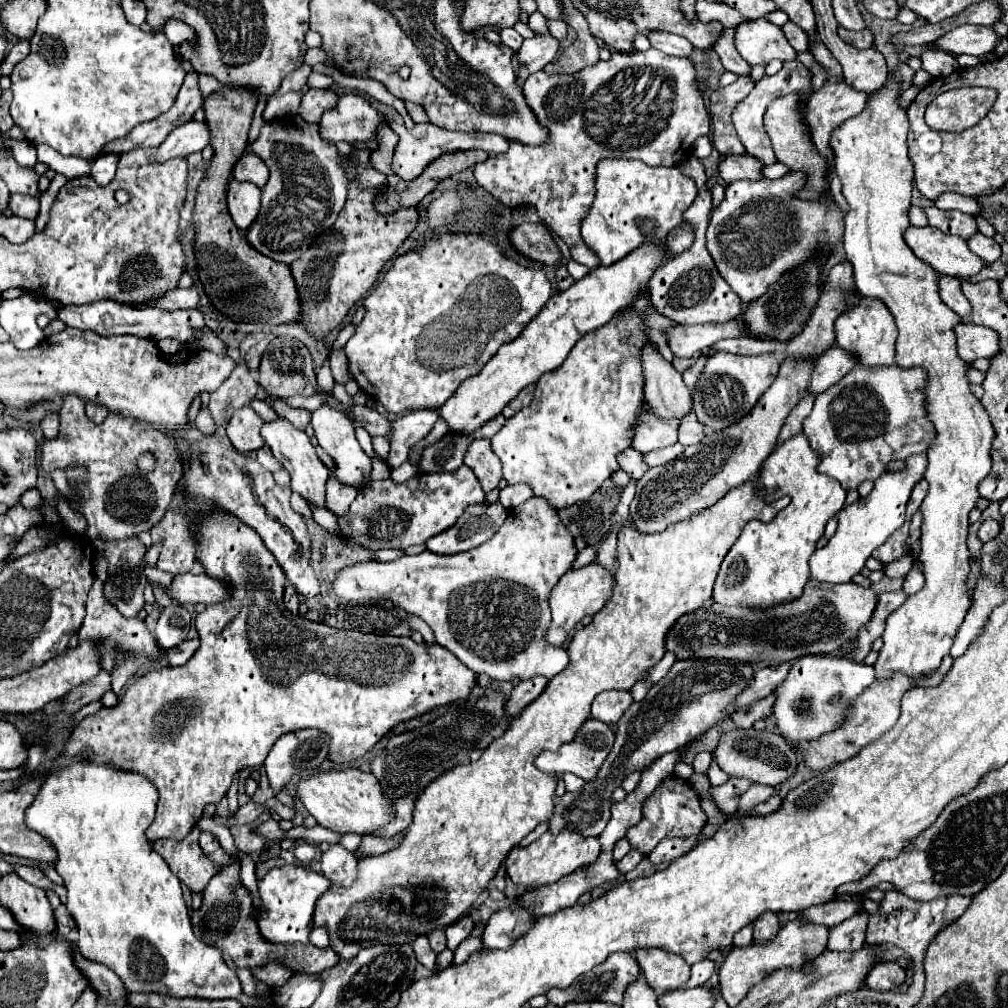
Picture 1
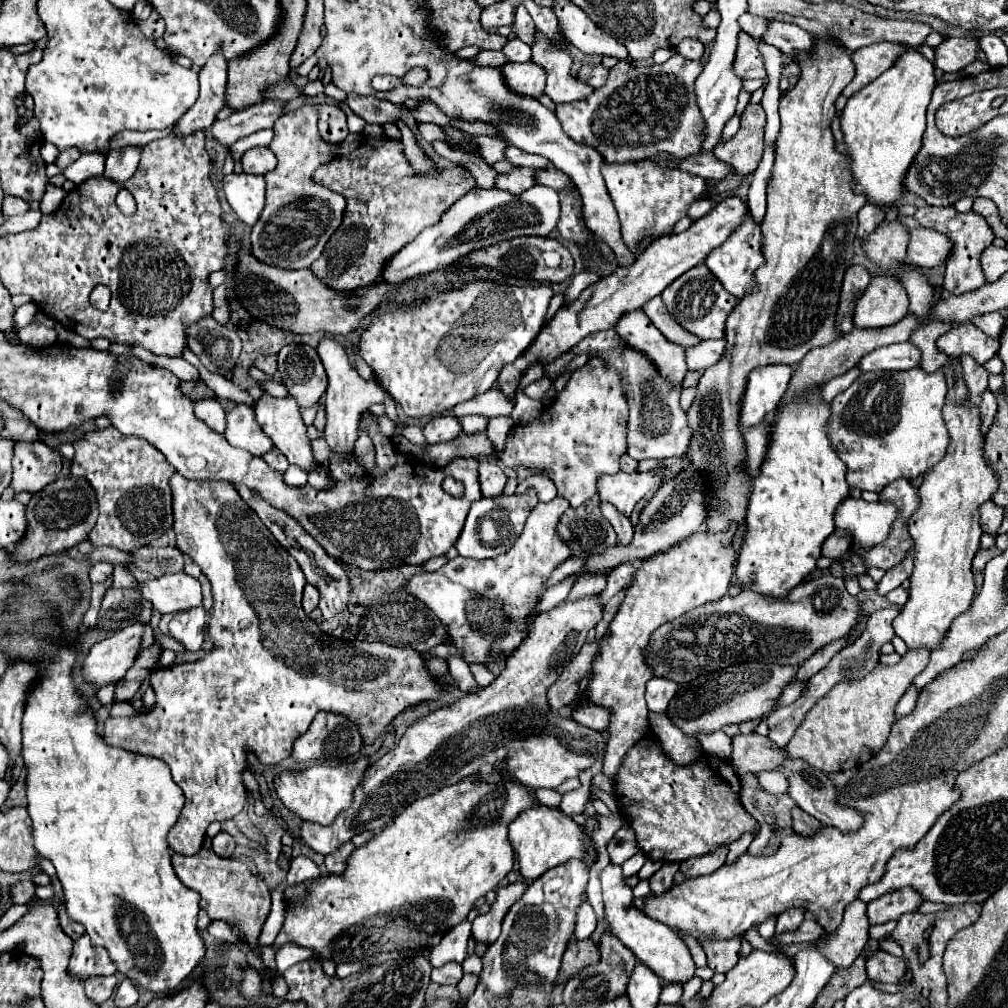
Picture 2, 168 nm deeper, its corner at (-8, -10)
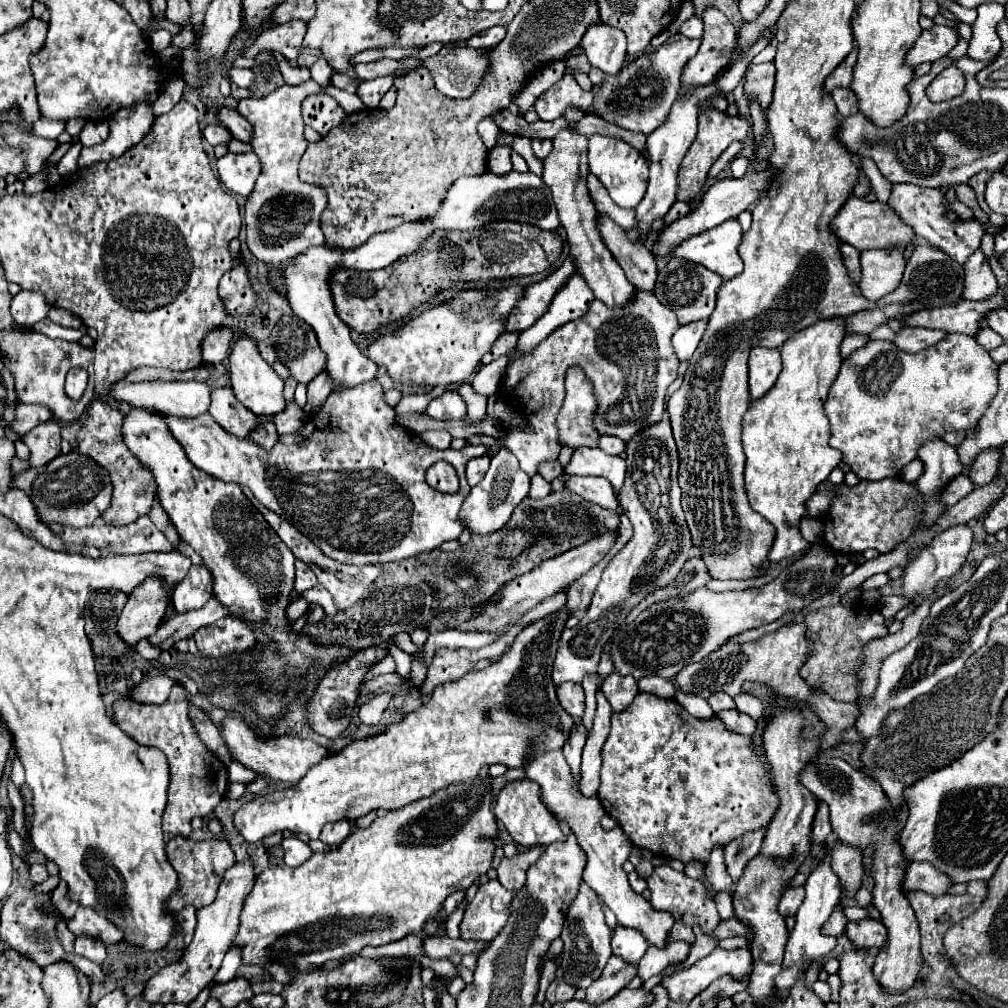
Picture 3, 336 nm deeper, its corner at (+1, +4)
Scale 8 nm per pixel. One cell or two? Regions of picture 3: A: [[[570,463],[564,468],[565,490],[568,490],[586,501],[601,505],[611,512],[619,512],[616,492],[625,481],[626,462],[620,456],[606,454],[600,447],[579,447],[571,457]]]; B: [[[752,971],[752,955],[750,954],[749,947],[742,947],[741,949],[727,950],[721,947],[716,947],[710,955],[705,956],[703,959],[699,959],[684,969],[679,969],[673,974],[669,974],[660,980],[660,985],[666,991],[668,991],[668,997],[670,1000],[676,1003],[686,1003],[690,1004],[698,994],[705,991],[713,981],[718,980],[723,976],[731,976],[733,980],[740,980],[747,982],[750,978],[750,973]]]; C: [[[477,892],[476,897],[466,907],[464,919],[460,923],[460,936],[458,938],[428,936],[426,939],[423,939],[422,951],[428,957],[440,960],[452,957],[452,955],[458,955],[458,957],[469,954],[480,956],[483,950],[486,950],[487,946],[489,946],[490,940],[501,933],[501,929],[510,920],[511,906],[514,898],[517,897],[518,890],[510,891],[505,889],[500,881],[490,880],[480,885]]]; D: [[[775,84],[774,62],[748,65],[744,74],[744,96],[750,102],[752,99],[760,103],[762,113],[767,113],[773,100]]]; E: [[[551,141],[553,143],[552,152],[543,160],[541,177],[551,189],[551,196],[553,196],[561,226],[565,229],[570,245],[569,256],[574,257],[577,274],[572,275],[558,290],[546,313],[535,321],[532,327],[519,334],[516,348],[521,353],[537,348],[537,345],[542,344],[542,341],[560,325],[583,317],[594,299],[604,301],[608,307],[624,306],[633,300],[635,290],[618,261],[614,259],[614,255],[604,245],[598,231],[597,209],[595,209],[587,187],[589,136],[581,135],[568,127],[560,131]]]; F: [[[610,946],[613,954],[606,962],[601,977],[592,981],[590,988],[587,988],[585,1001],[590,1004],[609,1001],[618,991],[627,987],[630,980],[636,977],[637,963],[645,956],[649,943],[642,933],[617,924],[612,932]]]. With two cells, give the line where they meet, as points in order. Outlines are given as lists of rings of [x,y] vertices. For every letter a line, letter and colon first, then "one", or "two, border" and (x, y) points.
A: two, border (564, 474), (575, 473), (578, 475), (603, 477), (611, 484), (615, 492)
B: one
C: two, border (458, 937), (465, 939), (487, 939), (489, 941)
D: one
E: two, border (577, 273), (584, 278), (585, 283), (595, 298)
F: two, border (613, 955), (619, 956), (628, 963), (636, 964)

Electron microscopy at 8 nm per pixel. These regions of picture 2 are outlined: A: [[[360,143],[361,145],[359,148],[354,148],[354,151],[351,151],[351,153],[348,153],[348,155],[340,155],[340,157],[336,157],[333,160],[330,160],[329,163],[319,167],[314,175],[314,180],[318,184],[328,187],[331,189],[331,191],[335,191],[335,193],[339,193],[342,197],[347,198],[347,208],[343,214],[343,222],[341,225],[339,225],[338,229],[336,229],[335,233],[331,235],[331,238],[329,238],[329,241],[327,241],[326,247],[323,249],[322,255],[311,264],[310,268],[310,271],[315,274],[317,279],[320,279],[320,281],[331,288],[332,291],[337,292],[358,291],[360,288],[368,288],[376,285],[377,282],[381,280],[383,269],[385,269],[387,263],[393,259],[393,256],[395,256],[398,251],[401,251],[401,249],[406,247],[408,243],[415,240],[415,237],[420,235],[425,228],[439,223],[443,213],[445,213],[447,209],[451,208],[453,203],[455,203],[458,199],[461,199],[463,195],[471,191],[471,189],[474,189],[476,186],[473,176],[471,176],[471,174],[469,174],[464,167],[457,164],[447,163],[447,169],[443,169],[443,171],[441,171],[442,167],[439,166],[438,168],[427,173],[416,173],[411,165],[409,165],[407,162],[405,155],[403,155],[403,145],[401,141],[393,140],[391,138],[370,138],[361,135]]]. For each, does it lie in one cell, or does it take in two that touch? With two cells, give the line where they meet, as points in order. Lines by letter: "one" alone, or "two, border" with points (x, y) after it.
A: one

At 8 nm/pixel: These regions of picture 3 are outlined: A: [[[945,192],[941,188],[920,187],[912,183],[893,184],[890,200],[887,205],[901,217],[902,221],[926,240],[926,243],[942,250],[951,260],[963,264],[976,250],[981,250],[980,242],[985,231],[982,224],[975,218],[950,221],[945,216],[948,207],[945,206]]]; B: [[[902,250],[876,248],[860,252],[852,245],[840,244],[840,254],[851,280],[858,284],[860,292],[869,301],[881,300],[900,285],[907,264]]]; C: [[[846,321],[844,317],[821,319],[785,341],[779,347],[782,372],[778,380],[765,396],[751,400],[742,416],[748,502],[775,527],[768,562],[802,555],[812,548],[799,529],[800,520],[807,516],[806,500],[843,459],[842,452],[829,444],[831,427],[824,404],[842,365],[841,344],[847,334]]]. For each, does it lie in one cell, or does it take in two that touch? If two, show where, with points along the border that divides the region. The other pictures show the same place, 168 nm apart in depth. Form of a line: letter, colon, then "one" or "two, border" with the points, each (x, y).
A: one
B: two, border (861, 252), (859, 254), (861, 276), (858, 282)
C: one

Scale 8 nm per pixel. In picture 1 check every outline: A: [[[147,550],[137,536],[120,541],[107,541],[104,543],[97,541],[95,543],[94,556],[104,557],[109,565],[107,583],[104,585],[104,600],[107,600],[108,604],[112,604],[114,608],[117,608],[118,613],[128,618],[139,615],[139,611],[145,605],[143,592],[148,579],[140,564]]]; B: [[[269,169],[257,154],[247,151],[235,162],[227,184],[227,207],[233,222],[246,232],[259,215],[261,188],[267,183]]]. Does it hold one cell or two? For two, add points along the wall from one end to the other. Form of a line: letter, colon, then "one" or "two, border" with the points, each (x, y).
A: one
B: two, border (232, 176), (238, 180), (249, 180), (260, 188)

